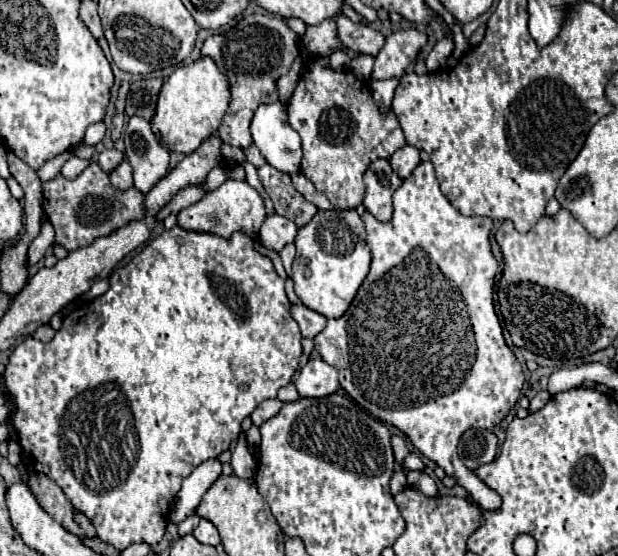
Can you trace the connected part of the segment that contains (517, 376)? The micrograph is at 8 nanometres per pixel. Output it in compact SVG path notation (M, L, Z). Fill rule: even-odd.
M421 162L411 172L411 176L407 176L403 180L403 184L395 190L395 194L393 194L393 216L391 216L389 222L379 222L369 212L365 212L361 216L361 220L363 220L365 230L367 230L367 246L371 248L371 258L373 258L371 260L371 270L369 270L367 278L363 280L363 284L359 288L355 300L351 302L349 310L341 318L331 318L327 322L325 330L321 330L313 338L315 348L319 350L321 358L327 364L331 364L331 366L335 366L339 370L339 384L353 400L357 400L365 410L369 410L373 416L377 416L381 422L387 422L387 424L399 428L423 456L433 460L437 466L441 466L447 476L453 476L457 480L457 484L461 484L469 492L469 496L483 510L497 512L501 508L501 496L495 490L491 490L483 480L479 480L477 474L473 474L473 470L469 470L461 462L461 458L457 456L457 442L459 442L461 434L467 428L473 428L473 426L475 428L489 428L489 430L495 428L507 416L507 412L515 406L515 402L519 400L521 388L523 388L523 382L525 382L525 376L523 376L519 360L515 358L515 354L505 344L503 328L499 324L499 318L497 318L495 306L493 306L493 284L495 284L495 276L499 272L499 264L497 264L497 260L495 260L495 256L491 252L491 244L489 244L489 234L491 234L493 222L489 218L483 218L483 216L461 216L461 212L457 212L457 208L453 208L449 204L449 200L441 194L431 162Z

